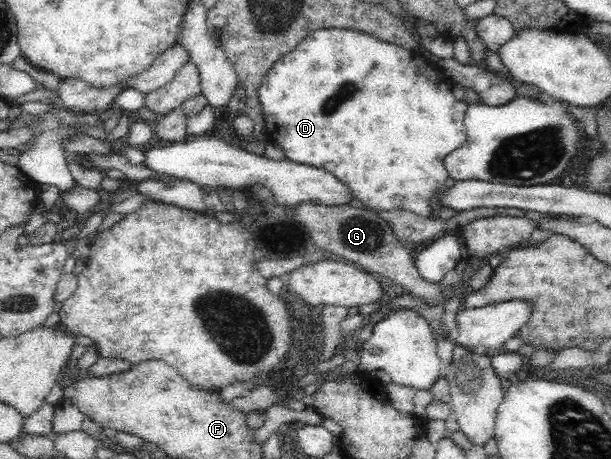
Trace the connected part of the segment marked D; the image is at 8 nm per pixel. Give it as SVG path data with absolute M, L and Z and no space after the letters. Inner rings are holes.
M325 28L306 36L291 52L276 60L273 66L269 67L258 88L257 98L261 103L261 112L264 113L264 134L267 134L268 140L283 149L287 159L299 164L323 168L327 172L333 173L335 179L343 183L345 187L349 187L353 197L372 211L407 210L423 218L435 218L437 206L434 204L434 196L445 189L446 180L450 178L444 165L445 157L450 152L457 150L467 138L463 122L468 105L453 97L454 85L441 68L423 57L421 50L403 48L379 40L366 32L345 28Z

